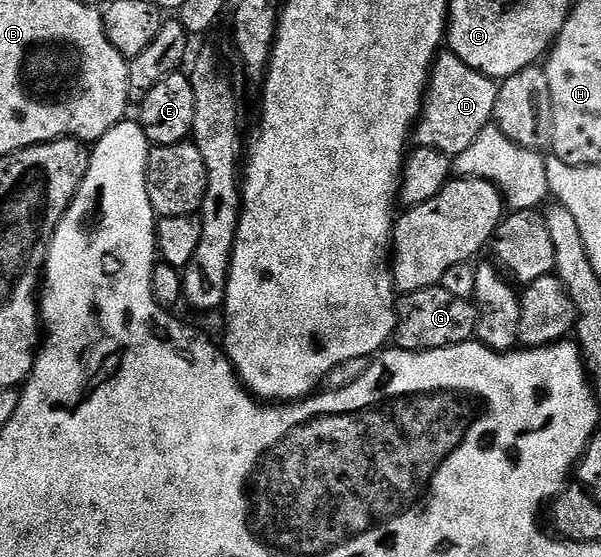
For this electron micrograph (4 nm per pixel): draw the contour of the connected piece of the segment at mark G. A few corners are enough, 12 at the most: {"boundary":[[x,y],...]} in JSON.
{"boundary":[[440,286],[406,293],[394,347],[428,352],[474,337],[472,301]]}

